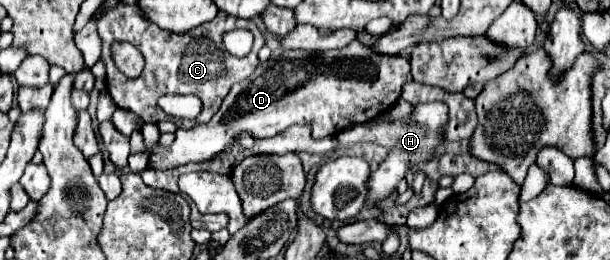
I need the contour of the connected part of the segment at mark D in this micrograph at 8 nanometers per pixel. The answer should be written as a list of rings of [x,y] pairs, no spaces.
[[[353,40],[343,50],[331,52],[307,52],[307,50],[277,50],[271,58],[255,68],[245,80],[237,82],[229,94],[225,96],[219,112],[205,124],[197,124],[193,128],[179,128],[177,138],[171,146],[155,144],[151,148],[145,146],[141,130],[131,134],[131,154],[149,152],[149,168],[153,170],[171,170],[189,162],[207,162],[217,154],[229,150],[241,134],[251,134],[253,138],[271,138],[293,124],[311,124],[313,138],[321,140],[325,136],[337,136],[345,128],[353,124],[367,124],[375,120],[383,112],[387,112],[401,96],[401,84],[411,82],[409,60],[399,54],[379,54],[371,50],[371,46]]]

